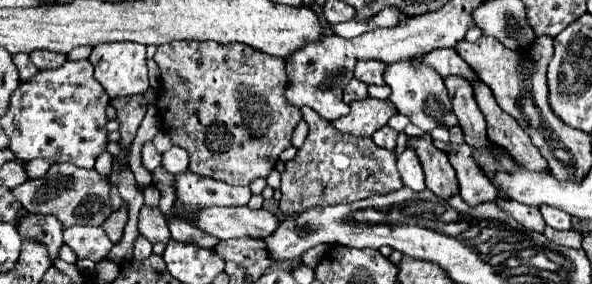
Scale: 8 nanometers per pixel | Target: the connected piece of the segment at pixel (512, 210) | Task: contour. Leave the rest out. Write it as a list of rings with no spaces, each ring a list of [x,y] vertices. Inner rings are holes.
[[[498,198],[496,204],[500,204],[500,208],[512,216],[514,220],[518,220],[520,224],[524,224],[524,228],[534,230],[534,232],[544,232],[544,218],[540,216],[540,210],[534,206],[524,206],[524,204],[516,204],[514,200],[504,200]]]

